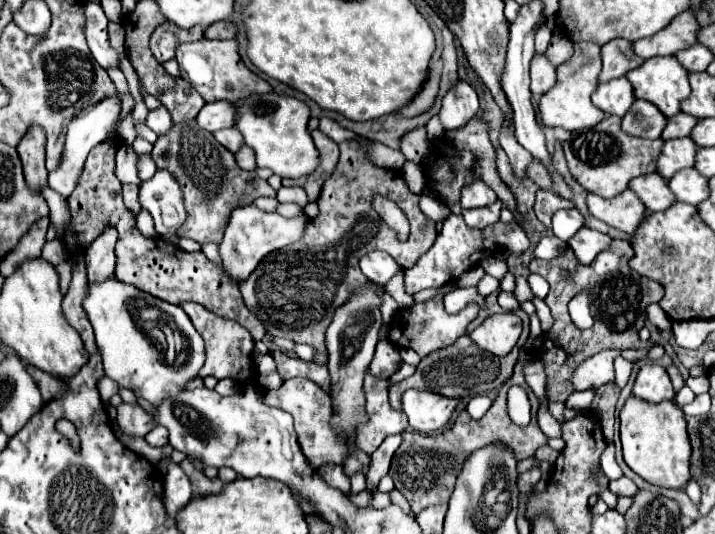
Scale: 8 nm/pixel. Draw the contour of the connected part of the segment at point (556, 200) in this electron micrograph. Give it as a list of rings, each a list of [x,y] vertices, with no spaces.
[[[538,191],[536,193],[536,203],[534,203],[534,213],[536,217],[546,225],[550,227],[552,223],[552,215],[560,209],[572,209],[574,203],[568,203],[566,199],[558,197],[556,193],[552,191]]]

